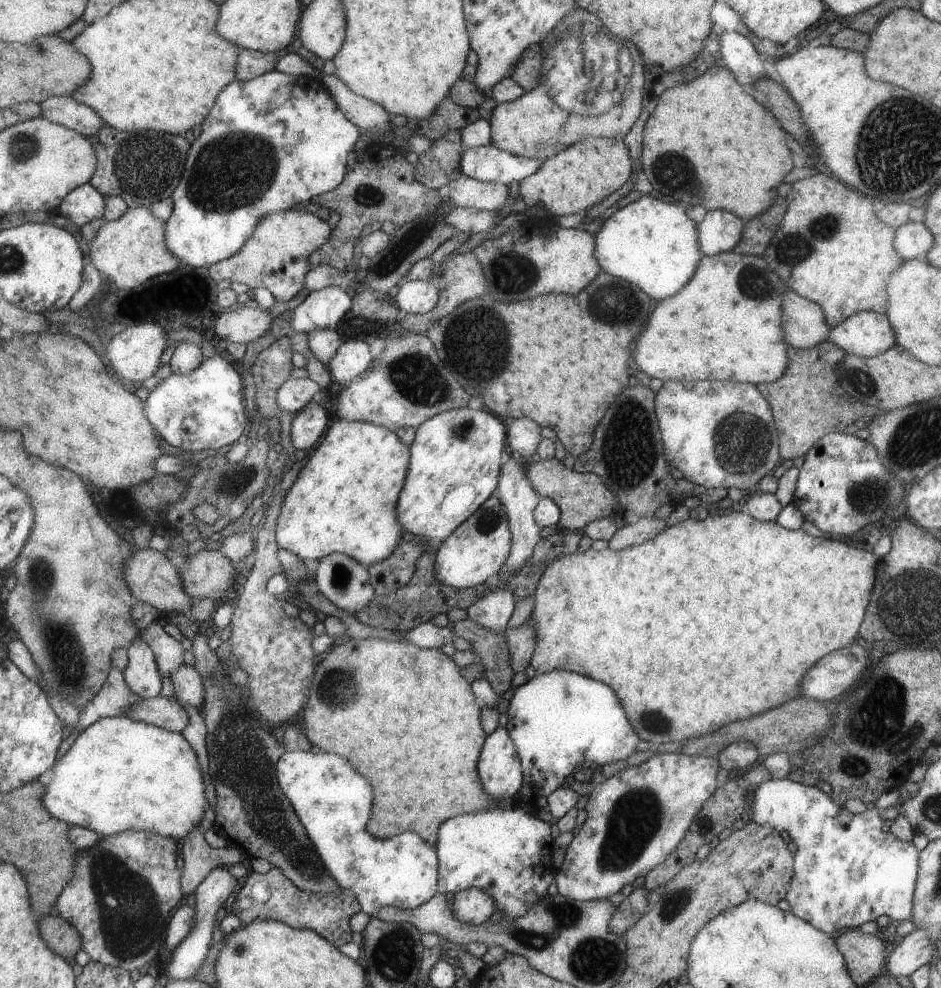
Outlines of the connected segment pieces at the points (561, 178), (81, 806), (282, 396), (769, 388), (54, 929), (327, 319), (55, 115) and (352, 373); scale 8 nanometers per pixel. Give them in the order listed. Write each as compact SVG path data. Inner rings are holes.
M588 137L579 140L566 151L547 158L542 166L530 176L519 180L519 196L528 207L544 204L554 216L570 216L601 203L612 192L616 192L628 178L632 161L627 144L622 139Z
M128 715L106 717L87 728L52 770L54 780L47 786L45 797L50 812L72 825L97 830L102 836L135 830L183 842L200 824L208 808L202 770L186 738L176 731L134 720Z
M292 376L277 392L280 411L286 414L297 414L312 400L316 400L315 398L322 392L322 388L310 377L300 379Z
M828 341L807 349L790 347L788 354L789 366L783 378L772 384L756 386L771 403L784 460L805 456L828 433L854 435L858 430L871 426L880 409L861 403L844 391L837 367L847 353L839 346Z
M60 914L46 915L40 919L41 931L47 943L64 958L76 958L84 950L83 934L80 929Z
M337 286L312 291L292 314L294 332L316 329L335 329L350 310L352 293Z
M55 96L43 102L45 116L86 136L98 136L108 125L105 118L91 106L74 97Z
M348 339L343 341L331 362L326 366L330 374L334 376L334 381L348 384L372 366L373 360L366 342Z

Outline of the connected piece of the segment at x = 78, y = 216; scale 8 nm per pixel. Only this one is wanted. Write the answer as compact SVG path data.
M91 182L71 192L60 206L60 212L83 228L107 215L104 193Z

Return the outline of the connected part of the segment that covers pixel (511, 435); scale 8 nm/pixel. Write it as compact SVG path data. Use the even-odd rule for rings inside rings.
M528 418L516 419L511 430L508 431L508 442L514 450L514 455L523 461L523 456L528 459L537 452L538 445L543 439L540 436L540 426Z

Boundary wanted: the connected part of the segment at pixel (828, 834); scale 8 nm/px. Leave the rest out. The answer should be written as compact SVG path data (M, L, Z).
M772 778L759 786L753 796L752 812L747 820L759 825L770 824L778 832L786 832L798 848L794 857L795 872L791 879L791 890L787 896L790 912L829 935L842 928L858 929L860 924L876 921L883 914L890 916L891 920L913 920L921 853L912 842L902 842L891 831L884 832L880 820L880 811L899 805L903 795L904 791L898 789L888 792L884 800L874 801L876 807L872 810L853 814L845 806L837 805L818 787L803 785L788 778Z

